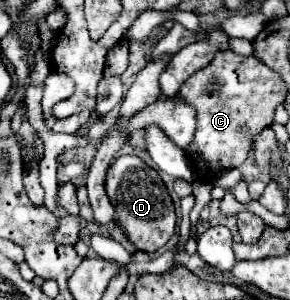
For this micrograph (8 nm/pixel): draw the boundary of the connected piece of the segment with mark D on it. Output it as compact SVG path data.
M123 155L111 165L107 173L107 195L115 207L115 219L125 231L127 239L145 253L155 253L165 247L165 243L175 233L175 209L171 195L161 181L159 173L151 169L145 161L135 155Z

